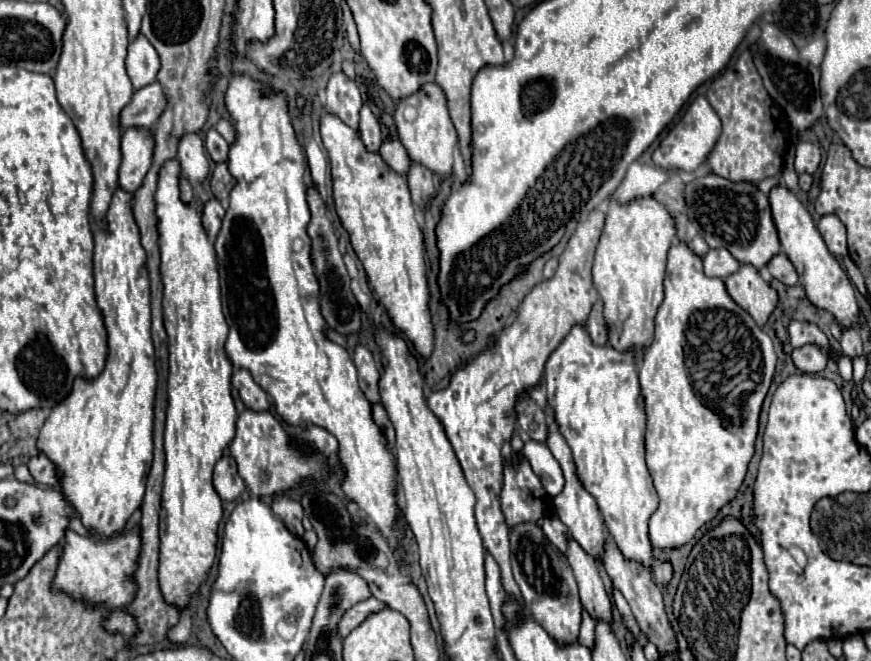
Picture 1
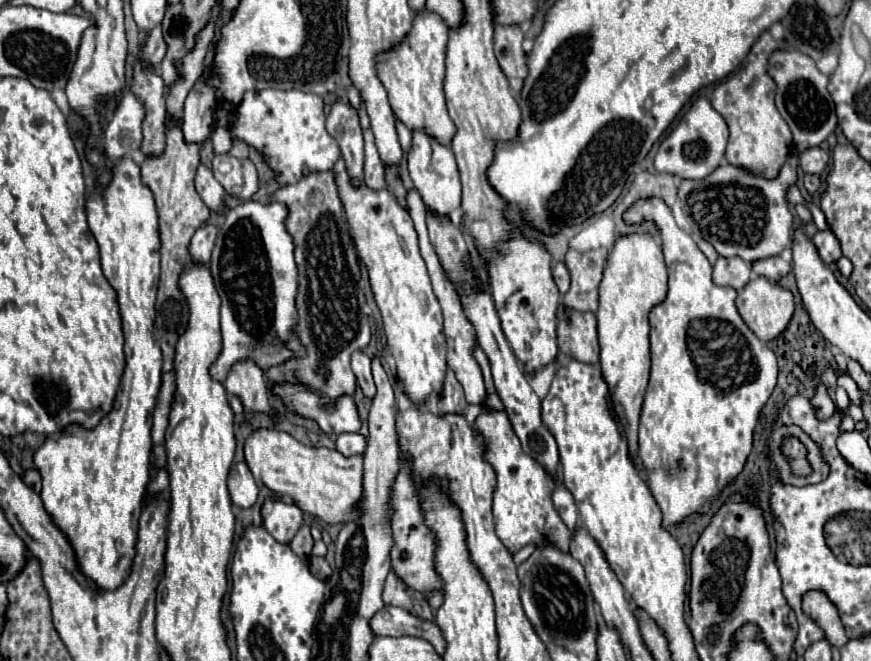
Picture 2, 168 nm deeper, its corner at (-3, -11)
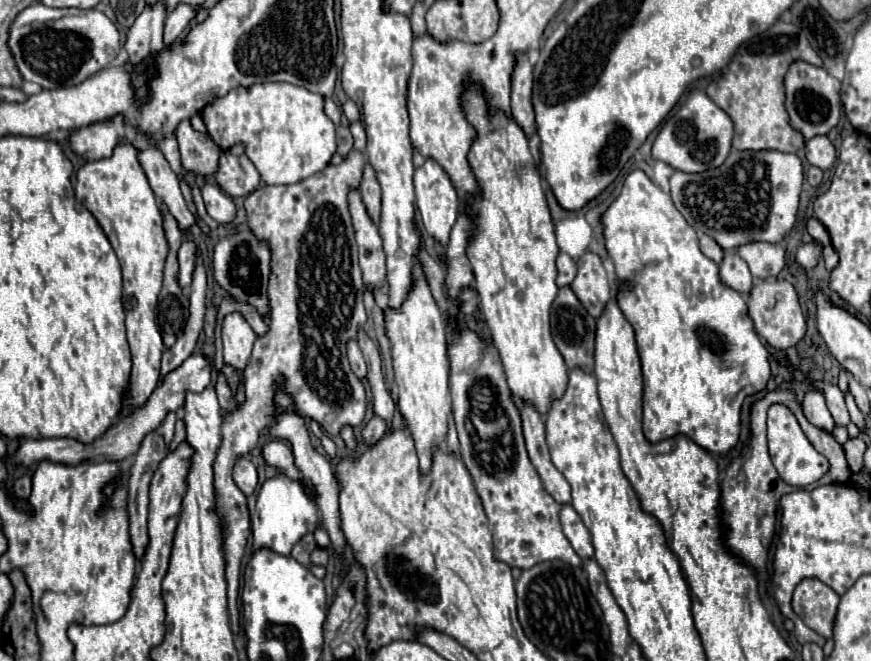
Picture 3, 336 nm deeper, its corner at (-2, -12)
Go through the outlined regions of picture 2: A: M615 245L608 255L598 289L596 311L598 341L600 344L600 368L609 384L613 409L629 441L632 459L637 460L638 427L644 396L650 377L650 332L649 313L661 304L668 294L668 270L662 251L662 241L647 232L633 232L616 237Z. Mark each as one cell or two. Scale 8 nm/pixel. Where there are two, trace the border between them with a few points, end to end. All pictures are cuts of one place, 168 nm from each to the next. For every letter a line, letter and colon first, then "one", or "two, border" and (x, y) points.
A: one

